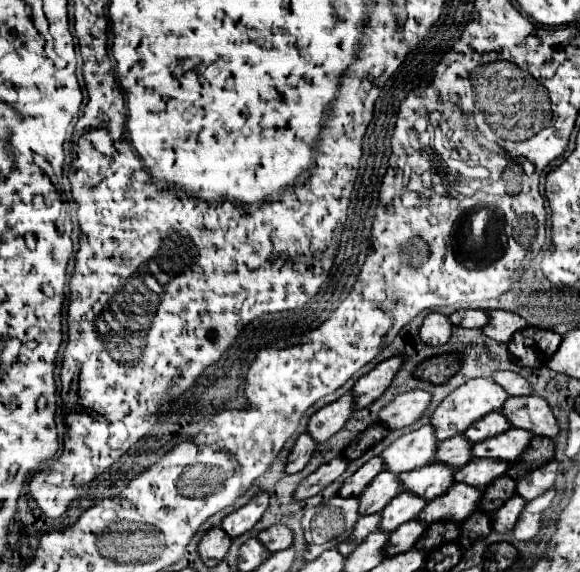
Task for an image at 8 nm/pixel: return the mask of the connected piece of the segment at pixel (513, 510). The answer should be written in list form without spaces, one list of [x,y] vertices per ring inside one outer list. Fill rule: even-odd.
[[[513,494],[499,510],[493,512],[493,530],[495,532],[511,532],[523,506],[525,506],[525,500],[521,496]]]

